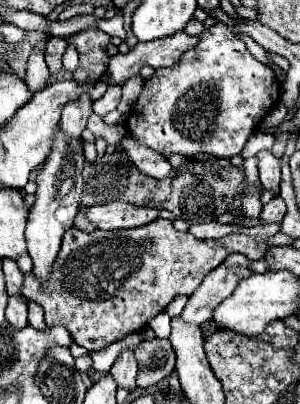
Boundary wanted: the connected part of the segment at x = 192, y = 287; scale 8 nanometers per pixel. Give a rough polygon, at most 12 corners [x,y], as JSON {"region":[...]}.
{"region":[[163,218],[69,228],[21,294],[87,352],[141,330],[267,238],[197,240]]}

